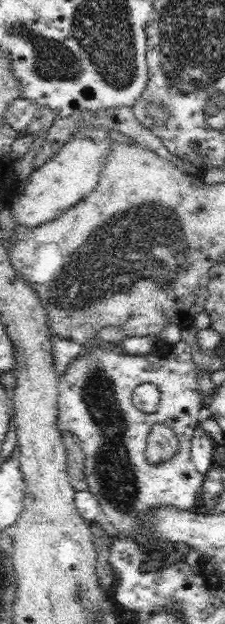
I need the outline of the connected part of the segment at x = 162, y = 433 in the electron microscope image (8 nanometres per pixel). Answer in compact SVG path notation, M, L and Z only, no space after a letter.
M155 423L150 429L145 449L146 460L150 464L168 461L178 449L176 434L164 423Z

